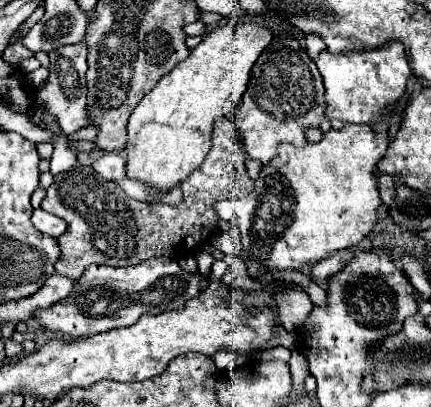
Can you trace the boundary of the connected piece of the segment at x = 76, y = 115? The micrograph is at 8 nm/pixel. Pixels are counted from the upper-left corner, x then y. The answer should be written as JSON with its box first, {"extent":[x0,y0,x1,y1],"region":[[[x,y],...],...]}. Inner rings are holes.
{"extent":[35,45,91,133],"region":[[[67,45],[63,49],[57,49],[55,53],[49,53],[51,65],[49,65],[49,79],[43,87],[37,89],[35,93],[35,103],[45,105],[45,111],[55,117],[63,133],[75,133],[91,123],[87,115],[87,81],[85,81],[85,71],[87,71],[87,45]]]}

